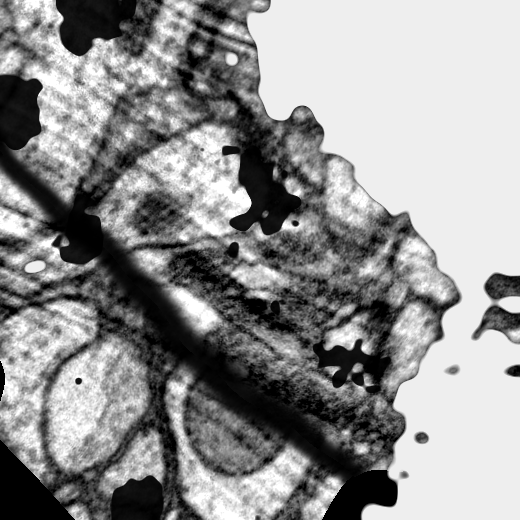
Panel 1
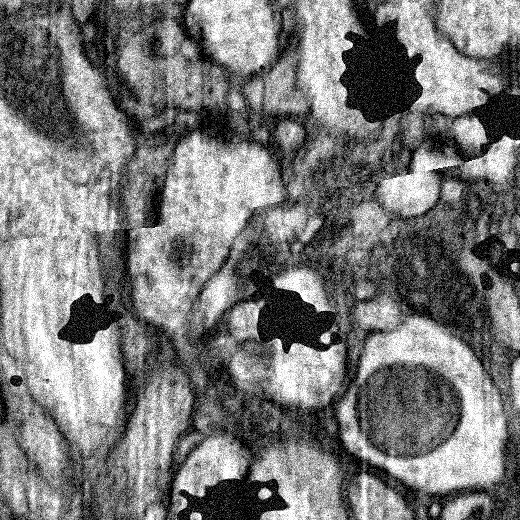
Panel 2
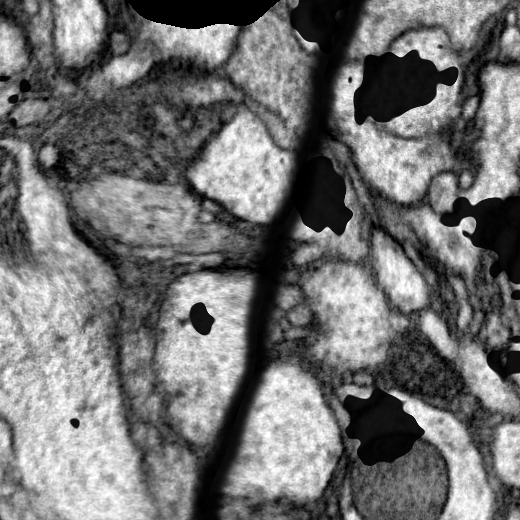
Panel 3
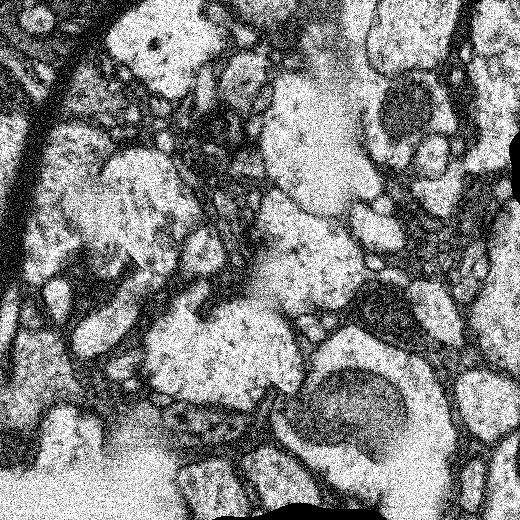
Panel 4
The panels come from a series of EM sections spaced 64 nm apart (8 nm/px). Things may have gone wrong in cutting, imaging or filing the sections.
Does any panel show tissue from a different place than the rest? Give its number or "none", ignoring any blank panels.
none

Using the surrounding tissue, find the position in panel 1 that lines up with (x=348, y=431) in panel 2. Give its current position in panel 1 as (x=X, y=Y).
(x=177, y=383)

